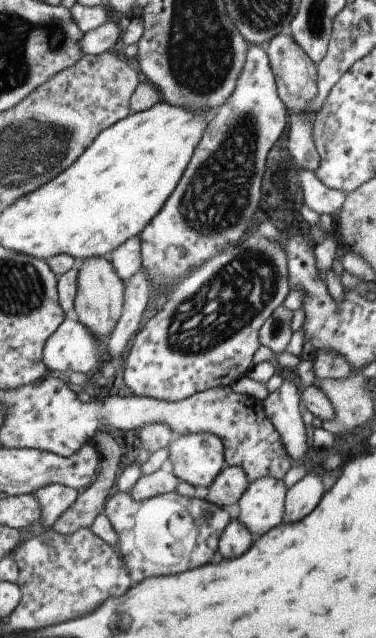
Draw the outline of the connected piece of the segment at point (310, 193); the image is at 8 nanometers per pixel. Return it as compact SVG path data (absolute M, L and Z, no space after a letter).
M311 170L299 171L299 182L303 190L303 202L315 214L330 214L343 206L347 192L327 188Z

